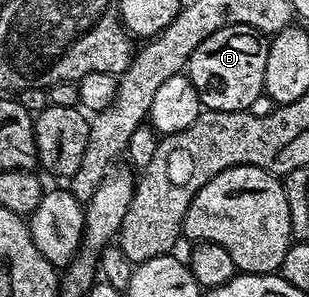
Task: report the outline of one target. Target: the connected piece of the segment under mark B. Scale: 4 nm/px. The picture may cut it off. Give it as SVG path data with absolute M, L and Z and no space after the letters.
M227 26L214 32L214 36L206 36L206 40L202 40L198 48L194 48L186 67L188 79L192 81L200 97L201 107L204 110L217 110L218 112L251 111L255 107L252 105L264 94L267 55L268 48L265 39L248 26Z

